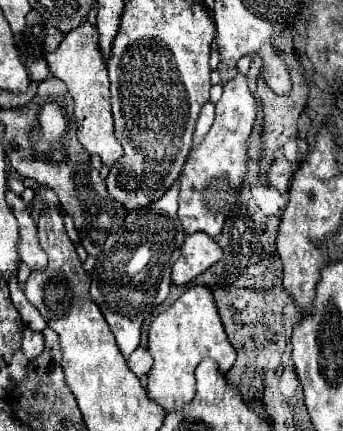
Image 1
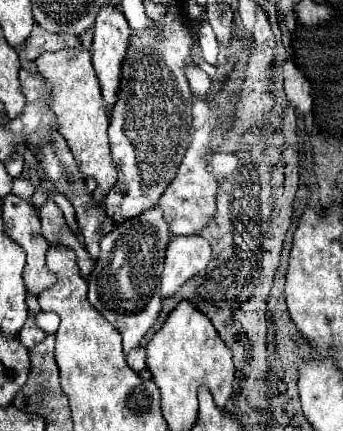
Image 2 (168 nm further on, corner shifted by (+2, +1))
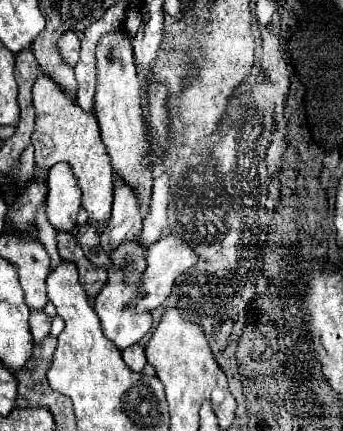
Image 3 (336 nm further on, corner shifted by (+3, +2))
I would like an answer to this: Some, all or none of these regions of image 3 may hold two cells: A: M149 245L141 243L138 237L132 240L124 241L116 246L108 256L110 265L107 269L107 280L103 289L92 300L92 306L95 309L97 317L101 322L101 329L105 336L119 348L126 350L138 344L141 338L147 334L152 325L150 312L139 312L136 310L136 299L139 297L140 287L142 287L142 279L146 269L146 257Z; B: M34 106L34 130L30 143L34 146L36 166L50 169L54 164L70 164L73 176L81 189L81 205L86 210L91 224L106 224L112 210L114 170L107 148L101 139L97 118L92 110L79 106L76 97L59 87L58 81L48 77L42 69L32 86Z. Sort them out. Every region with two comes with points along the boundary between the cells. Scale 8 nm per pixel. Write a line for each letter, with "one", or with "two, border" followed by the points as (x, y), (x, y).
A: one
B: one

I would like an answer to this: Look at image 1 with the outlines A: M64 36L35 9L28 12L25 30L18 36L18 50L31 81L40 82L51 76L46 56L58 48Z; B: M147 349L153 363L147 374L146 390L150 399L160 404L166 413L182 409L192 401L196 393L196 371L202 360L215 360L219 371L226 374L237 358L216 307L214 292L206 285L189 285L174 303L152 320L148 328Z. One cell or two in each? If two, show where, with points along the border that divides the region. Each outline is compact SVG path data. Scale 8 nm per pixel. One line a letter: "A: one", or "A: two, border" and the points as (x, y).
A: one
B: one

